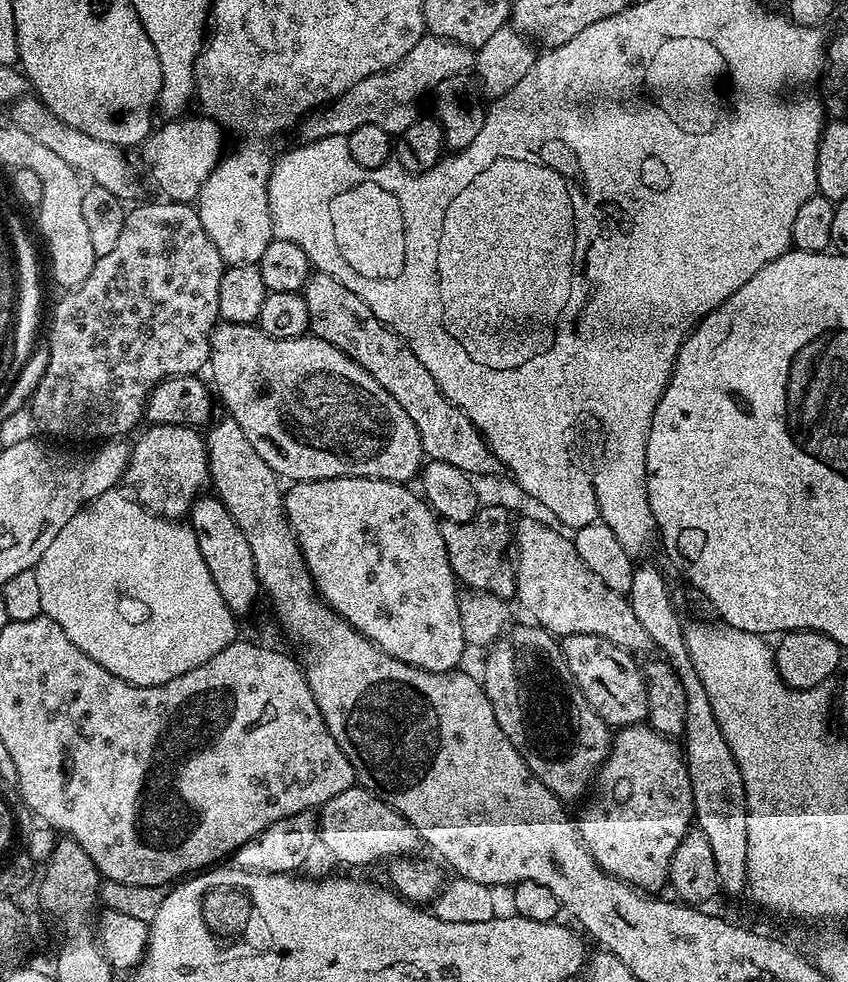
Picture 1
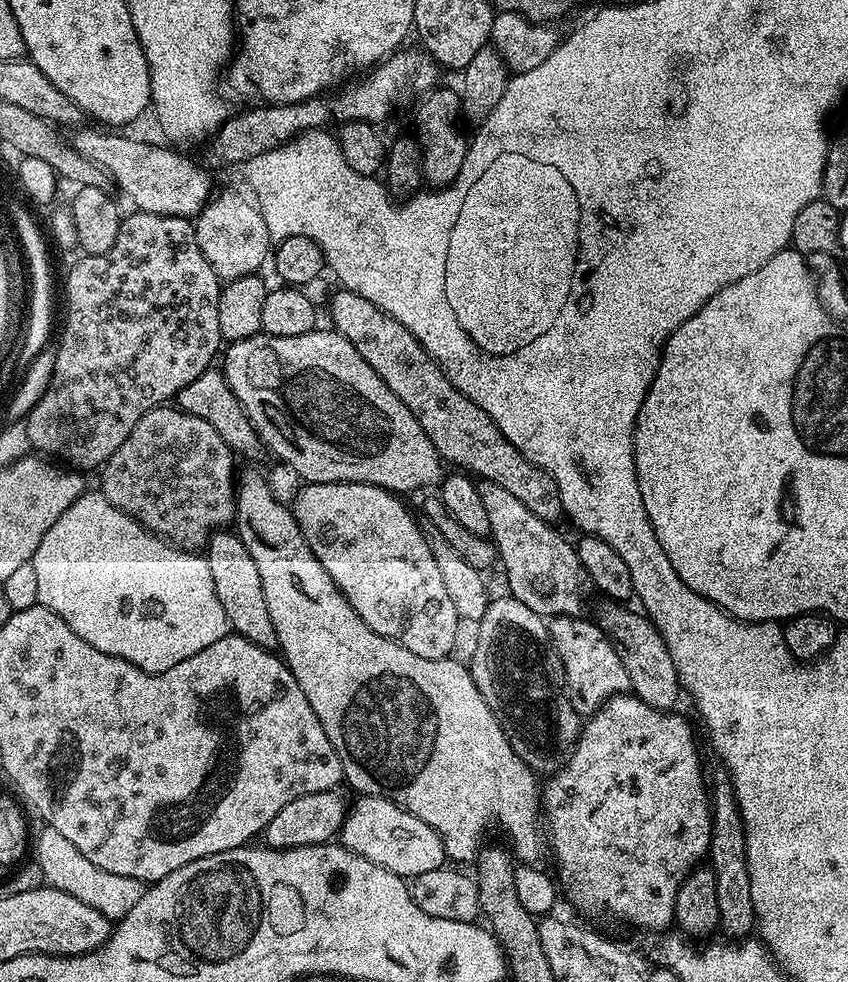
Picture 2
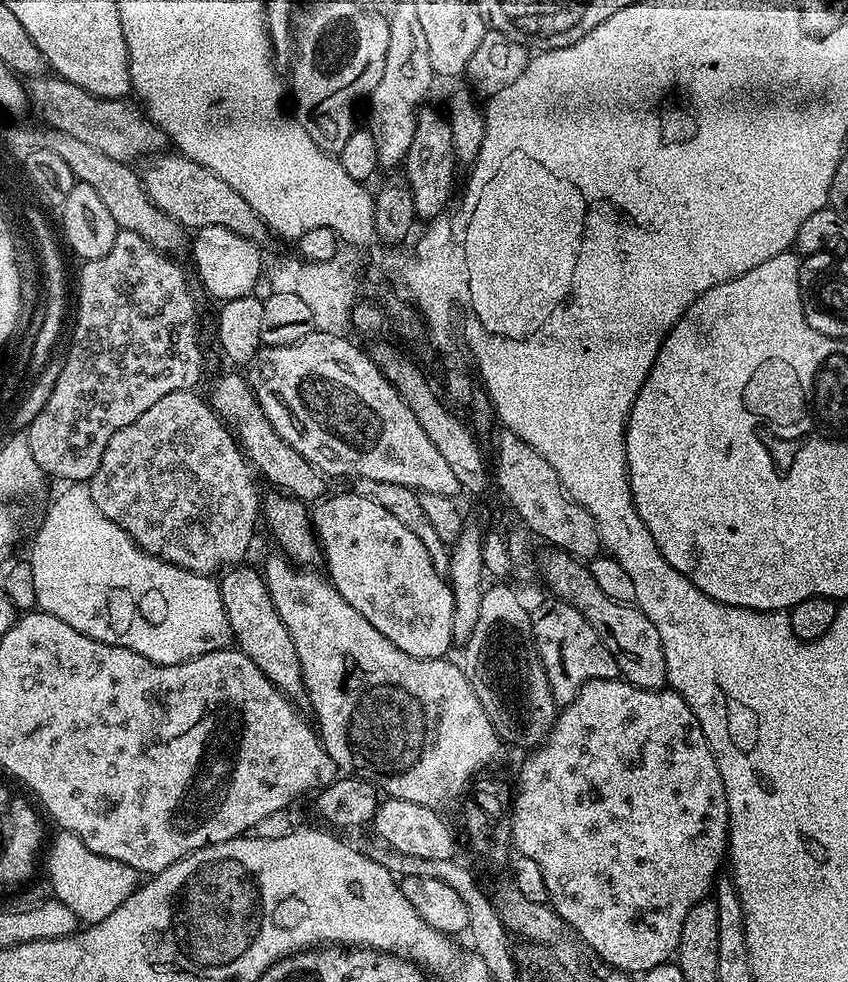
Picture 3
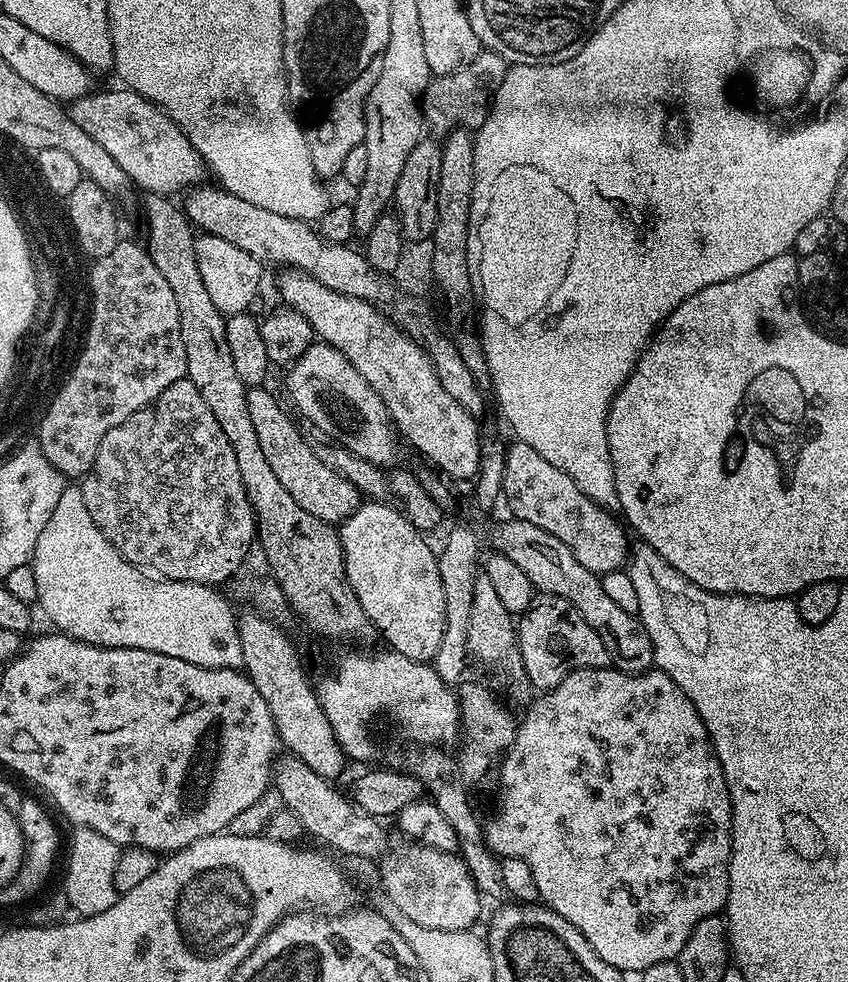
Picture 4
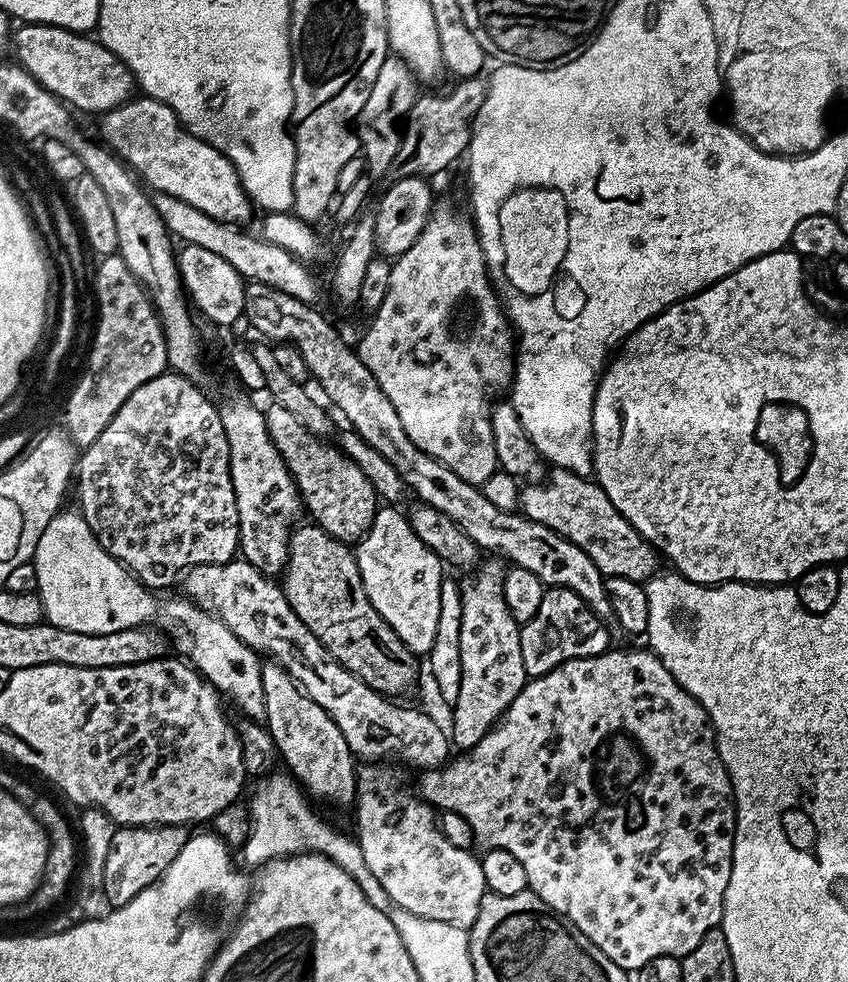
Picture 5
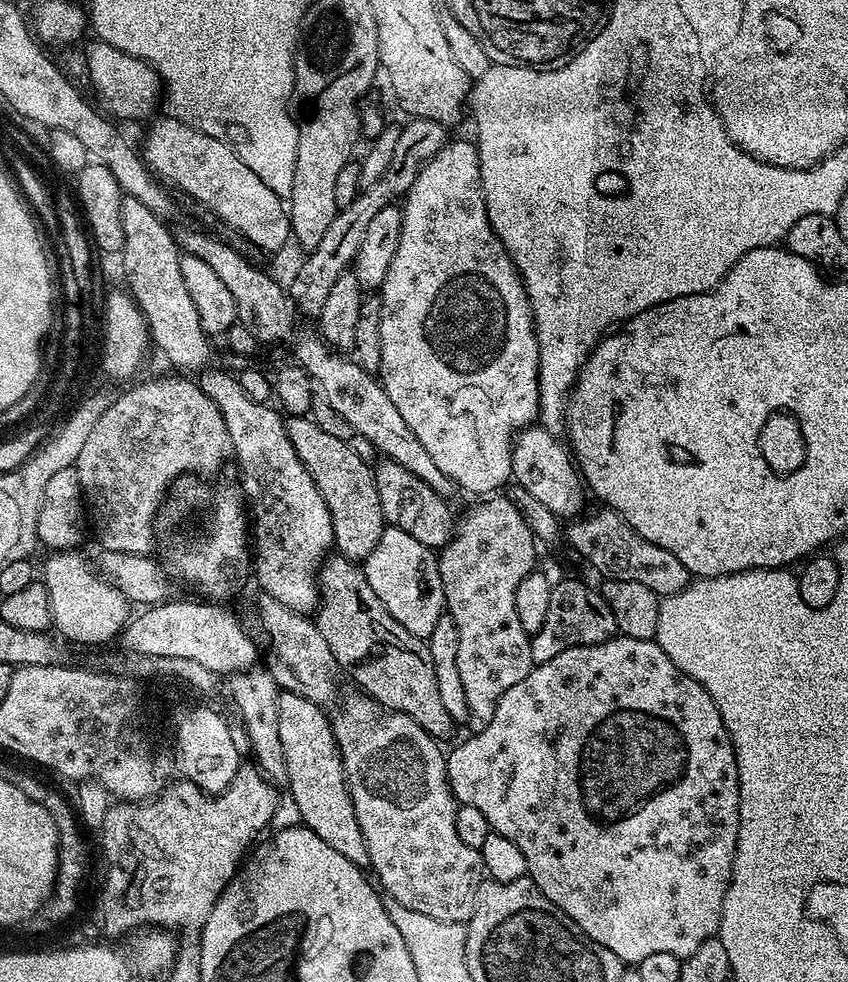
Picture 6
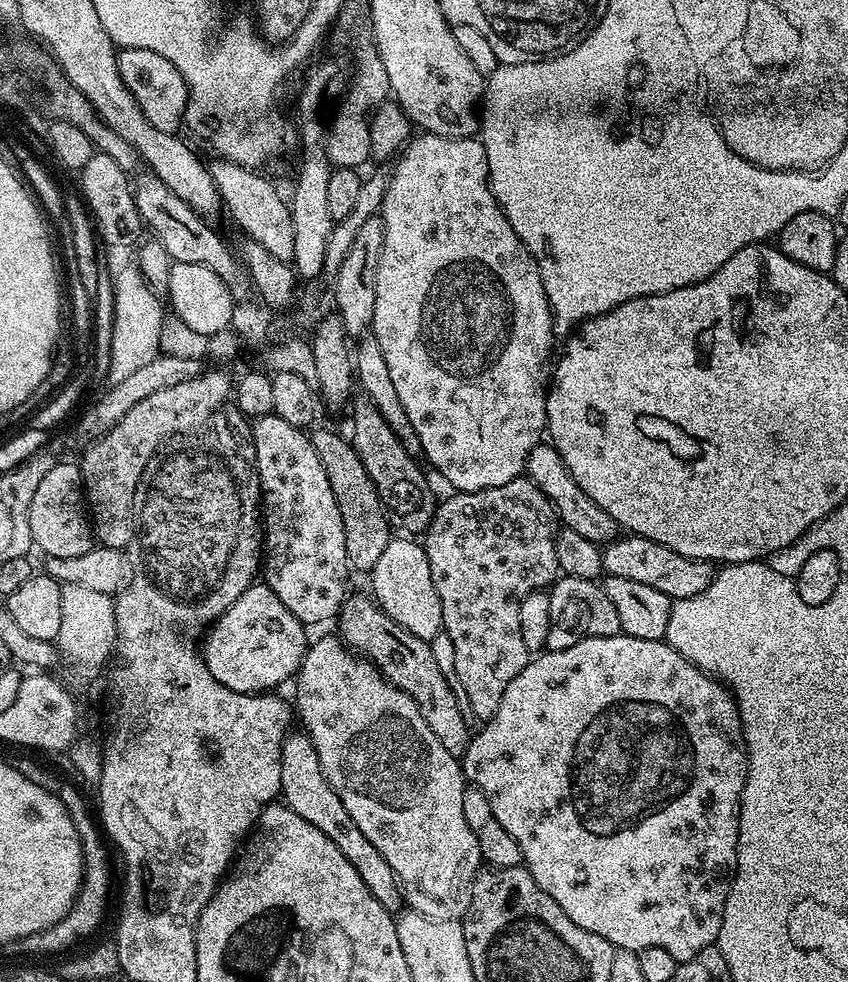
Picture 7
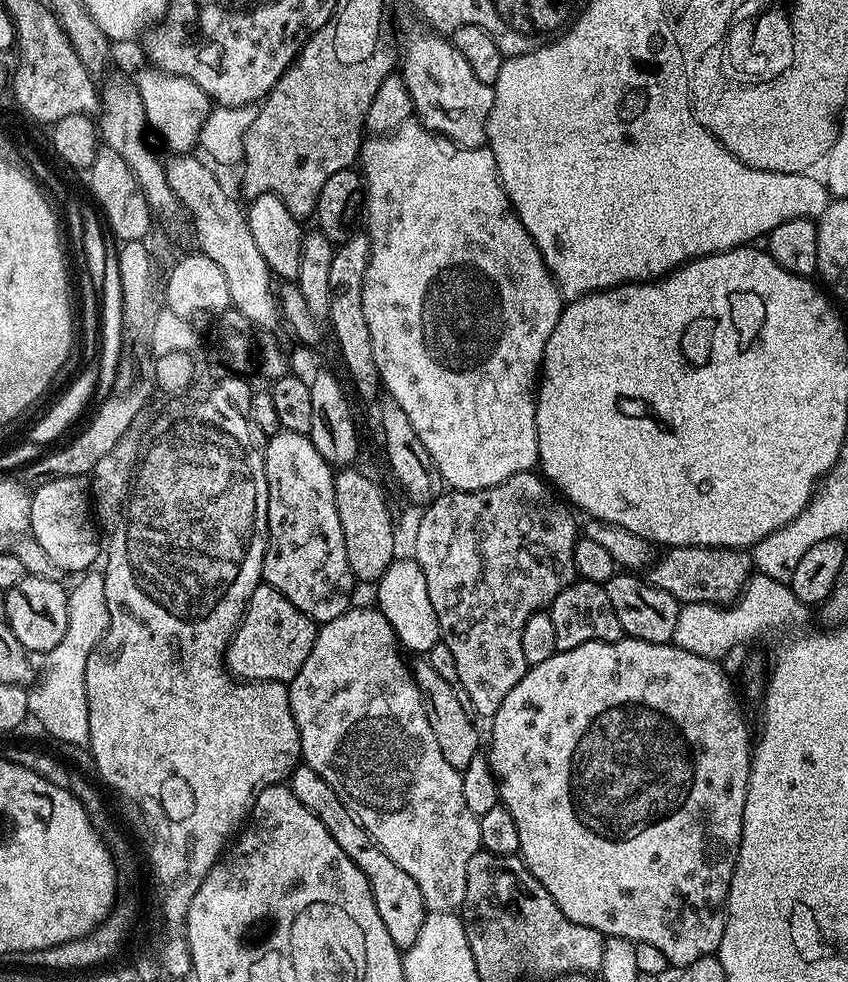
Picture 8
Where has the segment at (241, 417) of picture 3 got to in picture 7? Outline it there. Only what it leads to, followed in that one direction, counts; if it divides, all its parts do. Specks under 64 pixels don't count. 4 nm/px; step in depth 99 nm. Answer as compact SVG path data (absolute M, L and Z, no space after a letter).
M319 428L311 433L312 445L314 450L318 450L318 458L322 458L322 466L326 466L326 478L330 478L330 490L334 490L338 510L342 514L342 526L346 530L346 558L355 571L357 568L364 574L371 573L372 568L378 566L378 558L382 558L382 550L386 550L390 539L389 517L374 482L370 482L370 474L366 474L366 466L362 466L362 458L358 458L351 443L336 432Z

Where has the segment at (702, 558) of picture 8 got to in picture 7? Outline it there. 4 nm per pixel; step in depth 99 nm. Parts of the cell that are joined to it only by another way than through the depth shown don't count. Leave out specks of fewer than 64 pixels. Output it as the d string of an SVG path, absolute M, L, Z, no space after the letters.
M621 535L611 544L603 545L602 551L603 571L607 575L630 578L634 582L654 586L654 590L662 590L662 594L666 594L673 601L694 598L694 594L702 594L702 590L706 590L706 586L710 586L716 579L717 569L713 561L691 560L658 542L641 536Z

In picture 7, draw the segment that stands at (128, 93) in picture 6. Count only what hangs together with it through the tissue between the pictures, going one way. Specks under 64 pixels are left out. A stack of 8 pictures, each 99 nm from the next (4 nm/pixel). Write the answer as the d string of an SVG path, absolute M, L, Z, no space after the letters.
M120 48L116 61L126 90L134 96L142 114L150 118L150 126L163 132L179 133L184 124L184 110L188 101L188 87L174 62L162 58L154 50Z

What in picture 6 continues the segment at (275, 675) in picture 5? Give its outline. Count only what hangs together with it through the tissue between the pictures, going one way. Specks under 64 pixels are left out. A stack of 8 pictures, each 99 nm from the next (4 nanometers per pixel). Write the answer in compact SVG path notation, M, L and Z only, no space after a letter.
M281 691L278 702L278 742L282 742L282 754L286 754L286 792L294 798L294 806L298 806L300 824L314 830L314 834L318 834L318 838L322 838L326 846L331 846L333 850L338 850L338 854L350 858L350 862L357 864L360 869L367 869L369 862L366 838L362 838L362 826L358 826L358 814L354 814L354 802L346 786L344 767L332 733L329 713L310 698L300 696L296 692Z

